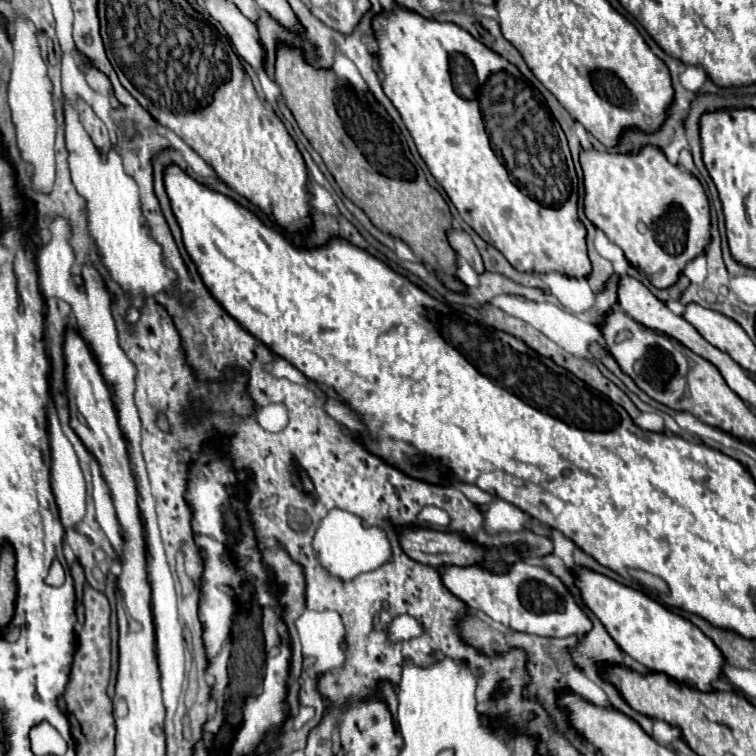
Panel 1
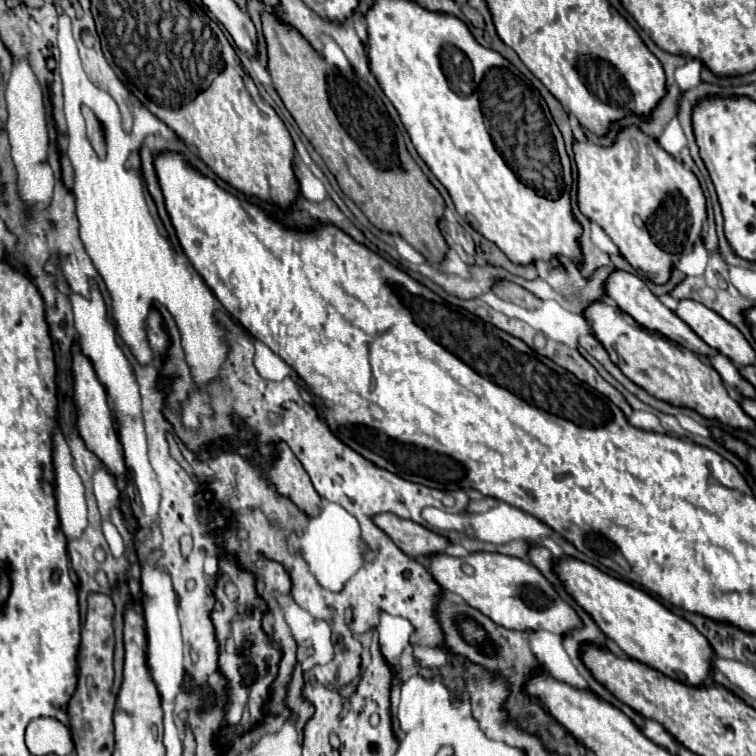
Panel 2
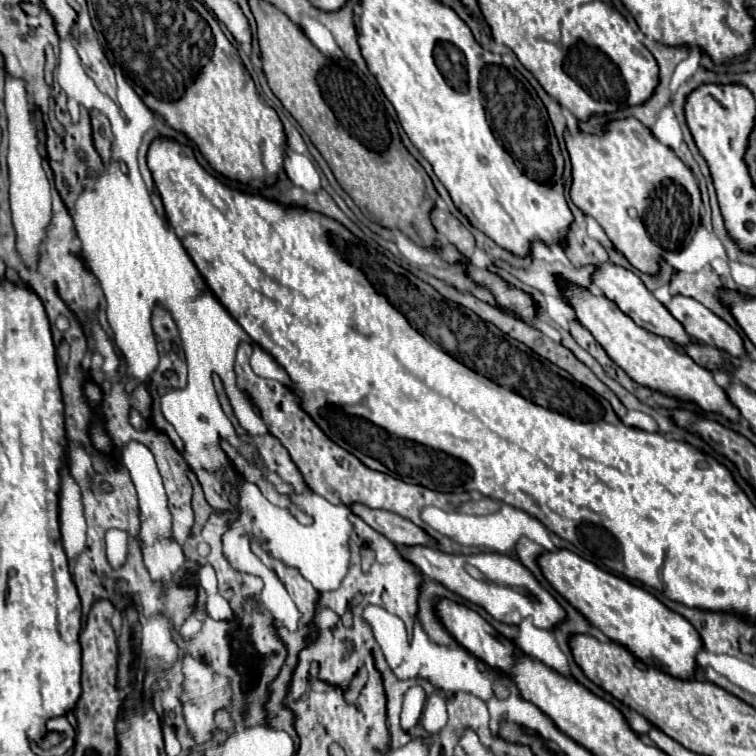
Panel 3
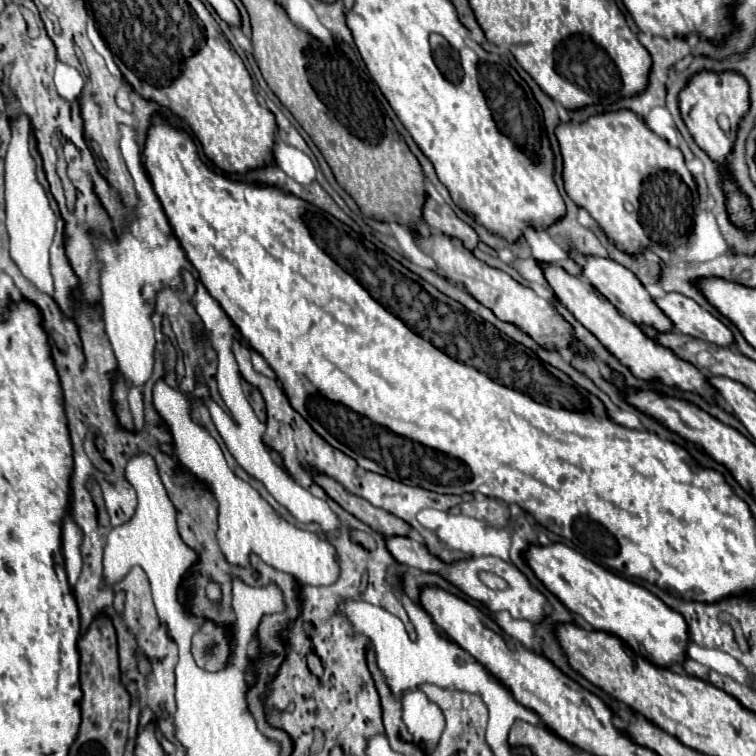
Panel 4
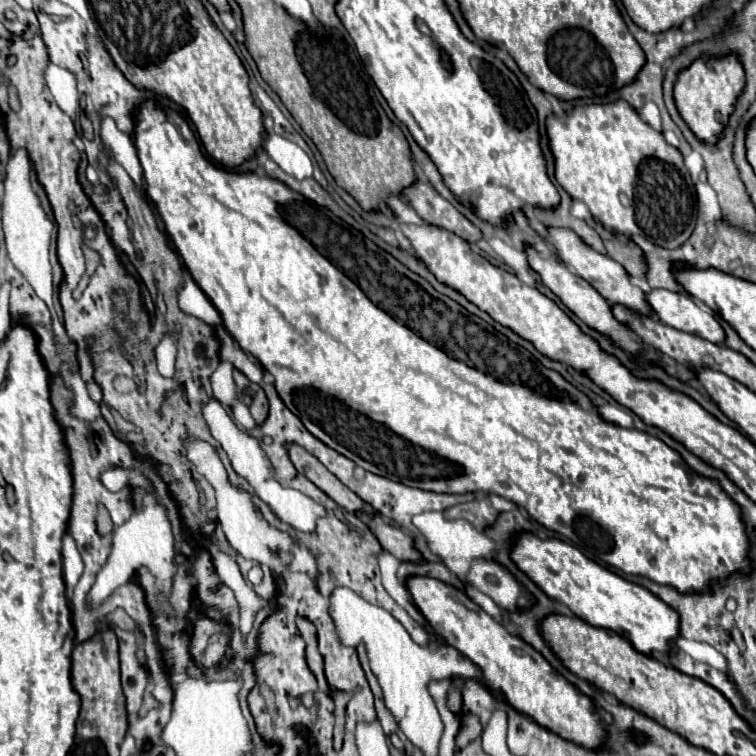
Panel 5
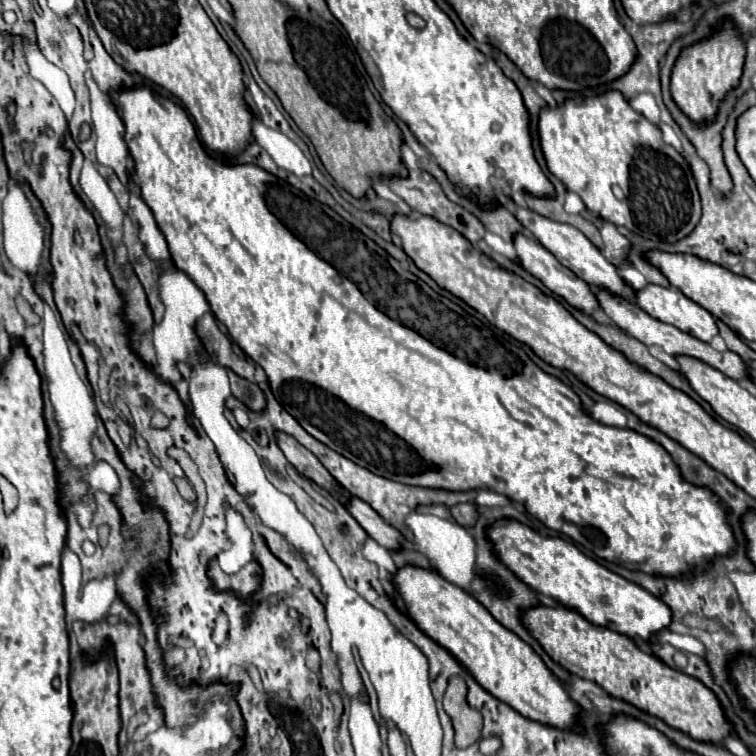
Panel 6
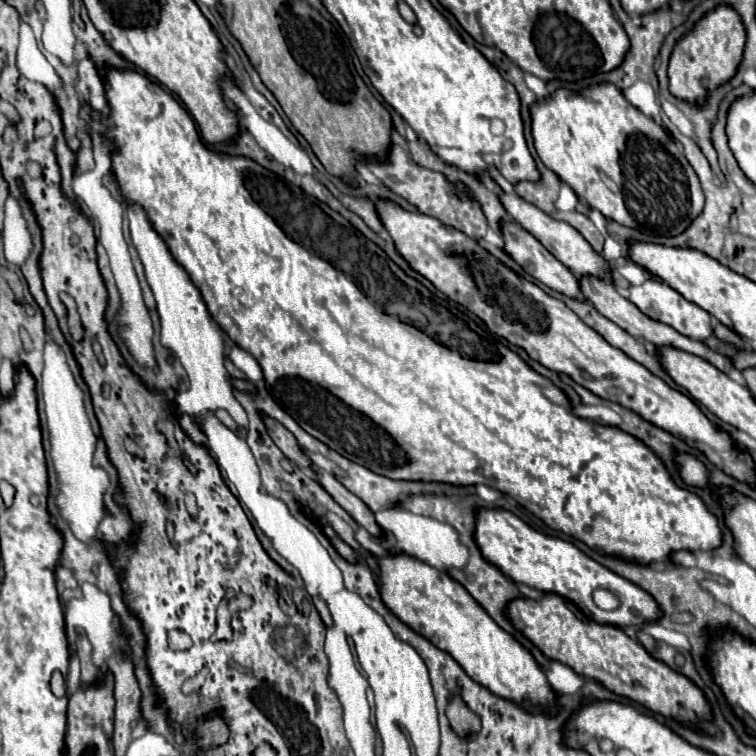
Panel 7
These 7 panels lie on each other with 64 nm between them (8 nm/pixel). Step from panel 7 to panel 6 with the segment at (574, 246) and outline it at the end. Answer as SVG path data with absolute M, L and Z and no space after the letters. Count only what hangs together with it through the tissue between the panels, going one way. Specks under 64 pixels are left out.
M516 206L516 218L518 218L518 222L520 222L524 228L528 228L528 230L532 232L532 236L534 236L544 248L548 248L566 268L570 268L578 278L582 278L584 282L588 282L592 288L604 288L604 290L608 290L608 292L612 292L612 294L618 294L618 296L624 296L624 298L634 300L634 290L628 288L628 286L622 282L622 278L620 278L618 272L616 272L616 266L610 264L610 262L602 256L602 252L600 252L580 230L572 228L570 224L560 224L560 222L548 220L548 218L540 216L540 214L536 214L536 212L528 210L528 208L522 208L522 206Z

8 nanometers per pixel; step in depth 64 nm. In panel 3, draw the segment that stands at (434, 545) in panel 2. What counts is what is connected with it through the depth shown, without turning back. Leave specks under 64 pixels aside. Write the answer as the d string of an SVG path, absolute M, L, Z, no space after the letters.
M352 504L350 508L356 516L360 516L368 526L372 526L376 532L382 532L390 542L414 546L414 544L434 544L432 538L420 530L410 520L388 512L388 510L372 510L366 504Z

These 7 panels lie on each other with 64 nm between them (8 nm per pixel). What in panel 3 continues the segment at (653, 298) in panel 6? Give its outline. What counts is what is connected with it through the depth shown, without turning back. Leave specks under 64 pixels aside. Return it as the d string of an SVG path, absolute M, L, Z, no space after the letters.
M672 296L670 302L666 302L664 306L676 320L680 320L688 336L696 338L698 342L726 350L732 356L746 354L738 332L706 306L702 306L698 300L692 300L688 296Z

